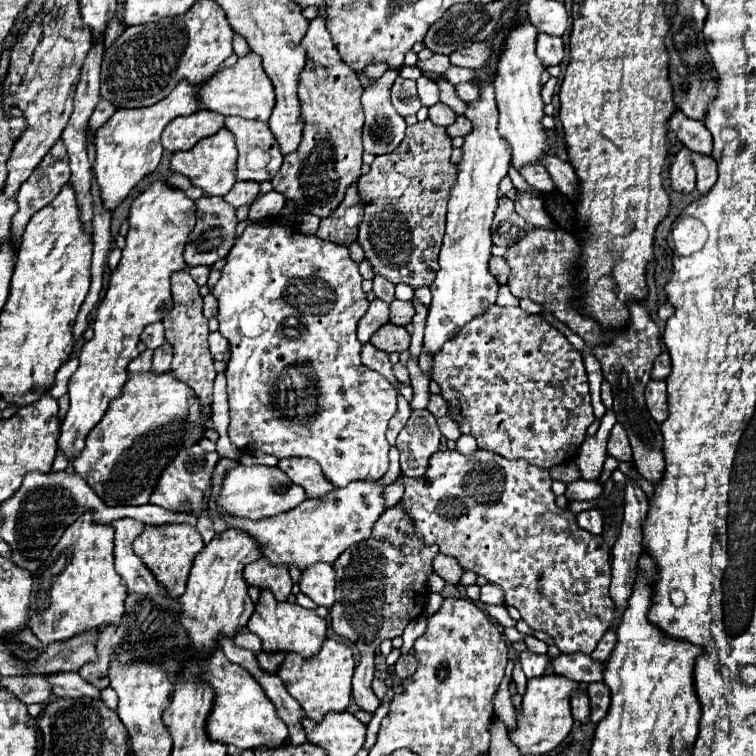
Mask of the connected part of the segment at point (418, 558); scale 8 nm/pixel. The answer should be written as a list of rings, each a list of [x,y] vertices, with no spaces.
[[[397,502],[379,516],[369,540],[353,544],[333,564],[337,586],[331,624],[337,634],[345,634],[345,638],[355,640],[361,654],[353,674],[353,698],[365,712],[373,714],[379,706],[379,700],[371,690],[375,650],[381,640],[401,636],[405,626],[423,614],[429,596],[427,578],[433,574],[433,560],[437,554],[439,548],[435,548],[435,544],[425,546],[425,542],[415,534],[415,522],[403,510],[403,504]]]

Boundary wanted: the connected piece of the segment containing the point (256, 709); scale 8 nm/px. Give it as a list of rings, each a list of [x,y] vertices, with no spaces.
[[[217,648],[217,652],[209,658],[205,680],[215,688],[215,704],[207,718],[207,734],[211,740],[233,744],[237,748],[277,748],[285,742],[287,726],[277,716],[273,702],[267,698],[257,678],[243,666],[227,660],[221,648]]]

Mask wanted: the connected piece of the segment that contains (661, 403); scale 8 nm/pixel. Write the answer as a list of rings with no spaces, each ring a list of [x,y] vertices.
[[[651,380],[647,384],[647,390],[645,390],[645,398],[647,398],[647,408],[649,408],[649,414],[653,416],[655,422],[665,422],[667,416],[669,416],[669,404],[667,404],[667,386],[665,382],[655,382]]]

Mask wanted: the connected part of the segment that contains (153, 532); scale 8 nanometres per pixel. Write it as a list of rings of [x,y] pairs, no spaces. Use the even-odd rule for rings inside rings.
[[[165,524],[165,526],[145,526],[143,532],[135,538],[133,542],[133,552],[143,560],[143,564],[153,572],[159,584],[173,596],[181,596],[185,592],[187,576],[193,564],[193,558],[201,552],[203,548],[201,534],[197,532],[195,526],[189,524]]]

